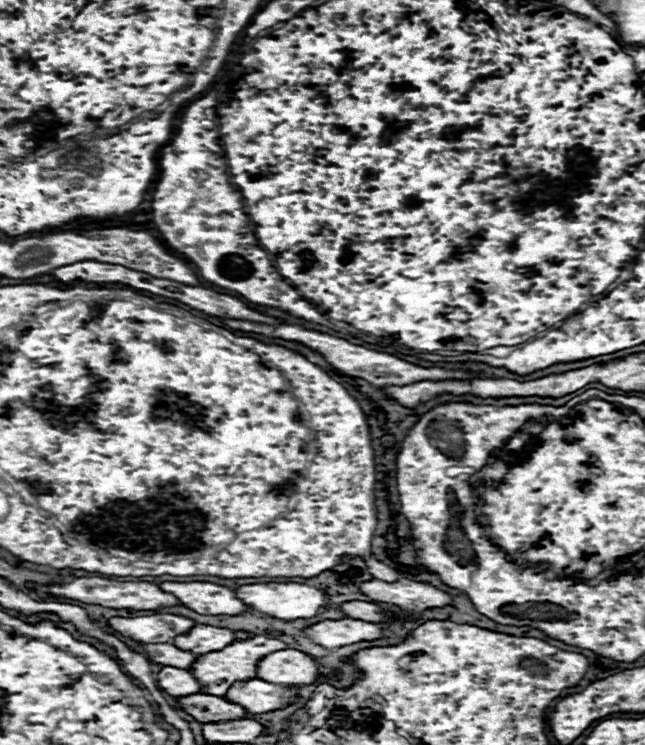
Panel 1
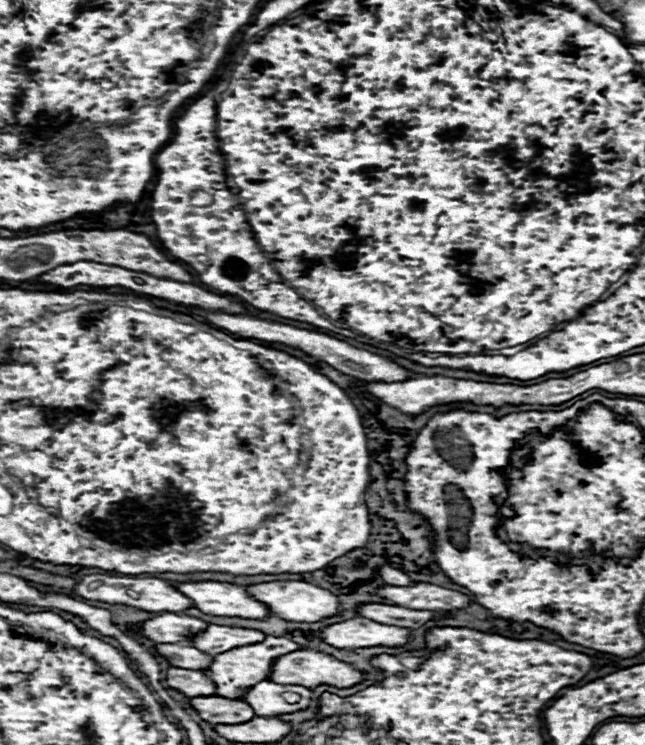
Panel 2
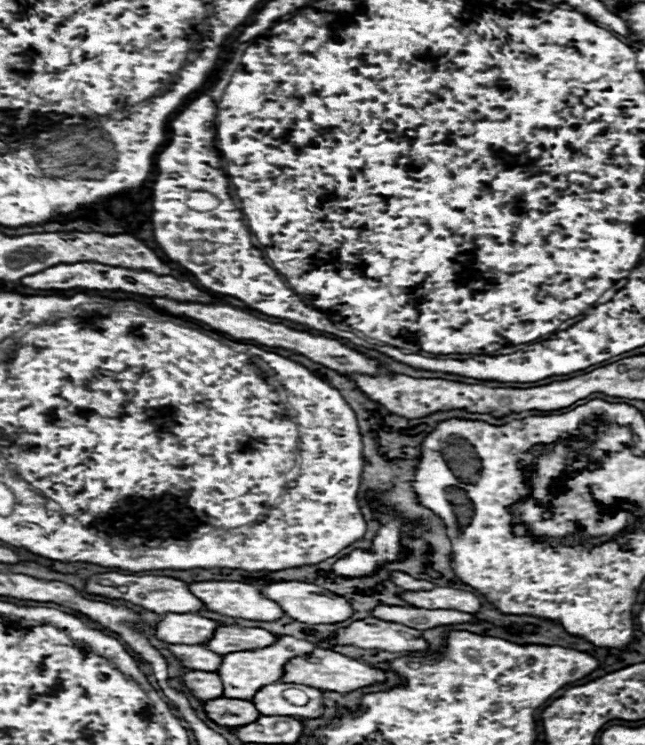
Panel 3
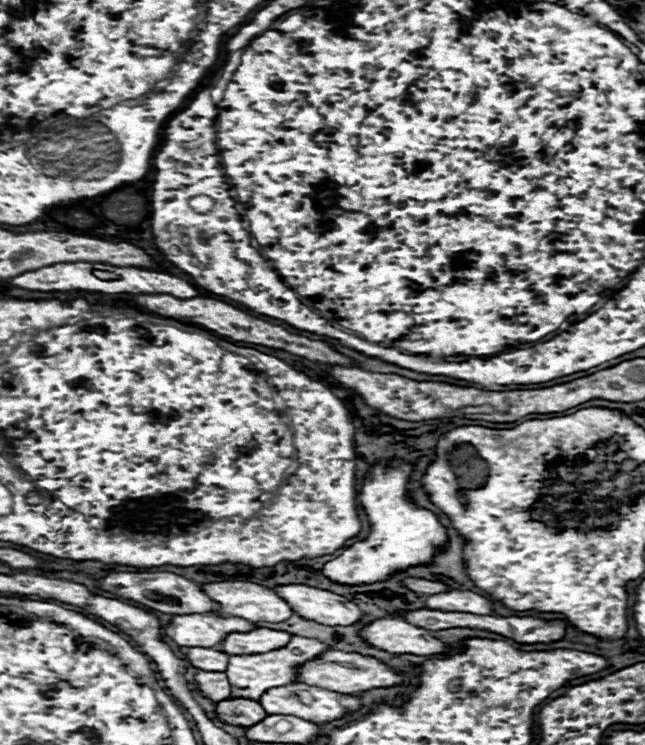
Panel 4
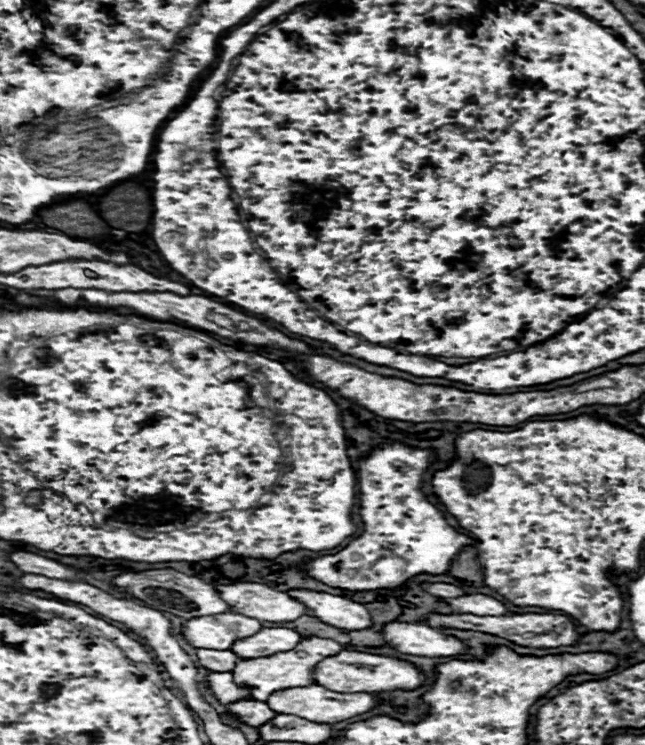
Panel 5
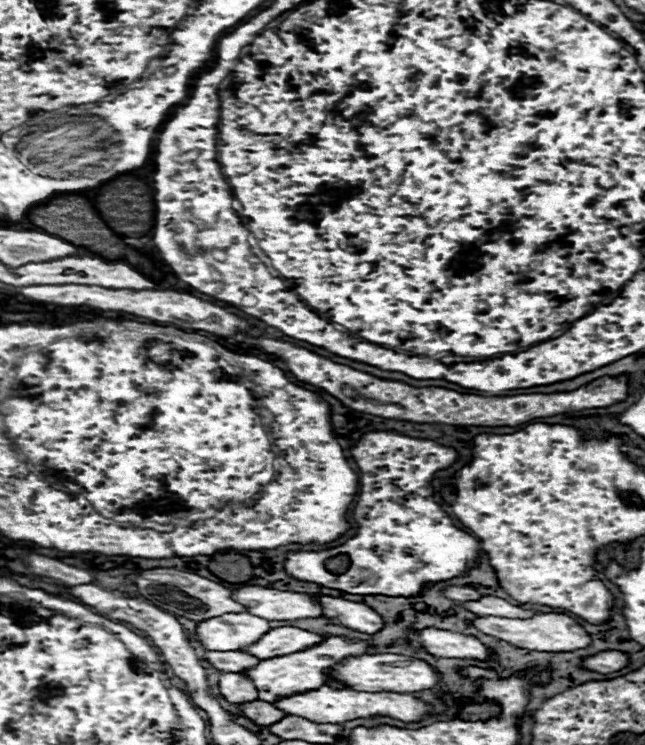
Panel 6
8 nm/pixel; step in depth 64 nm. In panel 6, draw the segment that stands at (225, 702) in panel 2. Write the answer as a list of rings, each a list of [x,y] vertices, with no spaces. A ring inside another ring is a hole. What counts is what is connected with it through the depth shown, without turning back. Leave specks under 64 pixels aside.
[[[262,700],[242,704],[242,712],[246,718],[250,718],[258,726],[270,726],[270,724],[276,724],[276,720],[280,720],[282,716],[288,716],[286,712],[274,708],[274,704],[262,702]]]

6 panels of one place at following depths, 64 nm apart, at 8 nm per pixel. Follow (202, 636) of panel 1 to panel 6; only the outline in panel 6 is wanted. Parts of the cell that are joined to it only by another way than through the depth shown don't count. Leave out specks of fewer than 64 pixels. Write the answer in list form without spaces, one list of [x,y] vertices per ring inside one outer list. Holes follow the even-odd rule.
[[[282,626],[282,628],[270,630],[258,644],[254,644],[246,650],[252,656],[266,660],[266,658],[274,658],[274,656],[302,652],[302,648],[310,648],[312,644],[320,644],[322,640],[326,640],[326,636],[322,636],[322,634],[308,632],[302,628],[294,628],[294,626]]]

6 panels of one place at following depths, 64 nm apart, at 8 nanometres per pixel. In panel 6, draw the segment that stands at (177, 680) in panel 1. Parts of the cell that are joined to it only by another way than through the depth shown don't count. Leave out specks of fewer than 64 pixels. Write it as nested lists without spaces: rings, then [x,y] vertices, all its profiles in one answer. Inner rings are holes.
[[[226,672],[220,676],[220,692],[228,702],[234,704],[244,704],[246,700],[258,700],[258,690],[254,686],[254,682],[242,674],[232,674]]]

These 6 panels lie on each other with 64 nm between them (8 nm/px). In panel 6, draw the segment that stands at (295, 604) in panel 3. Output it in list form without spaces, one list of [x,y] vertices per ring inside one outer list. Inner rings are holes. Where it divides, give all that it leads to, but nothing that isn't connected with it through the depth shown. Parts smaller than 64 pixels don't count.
[[[322,596],[320,602],[324,608],[324,616],[332,618],[336,624],[342,624],[342,626],[348,626],[352,630],[366,632],[372,636],[384,628],[382,616],[366,604],[348,602],[342,598],[332,598],[332,596]]]

